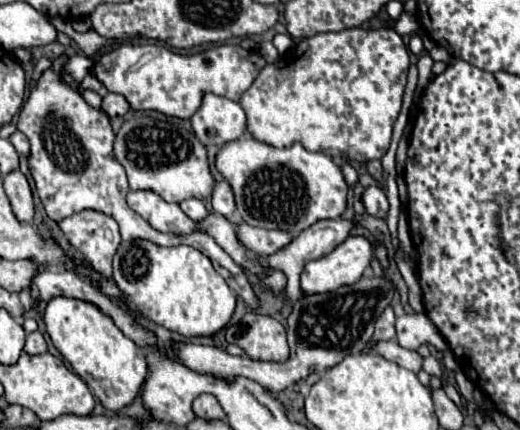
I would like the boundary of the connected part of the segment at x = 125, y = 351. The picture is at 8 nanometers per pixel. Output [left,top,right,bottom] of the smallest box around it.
[44,296,148,412]

